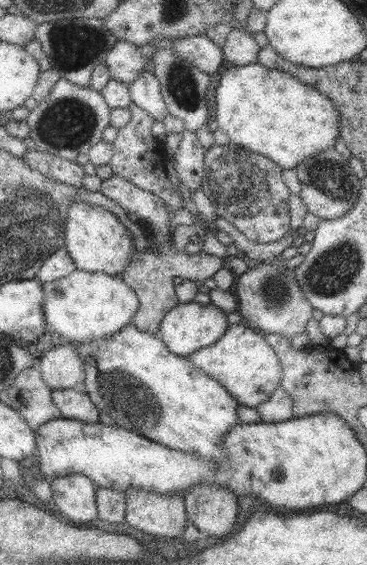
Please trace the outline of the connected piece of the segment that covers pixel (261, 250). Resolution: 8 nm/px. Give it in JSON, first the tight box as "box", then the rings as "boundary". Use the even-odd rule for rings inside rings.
{"box":[214,218,296,261],"boundary":[[[217,218],[214,228],[225,232],[231,237],[232,243],[236,246],[239,255],[246,255],[256,261],[268,261],[279,257],[285,248],[289,248],[296,239],[291,236],[290,232],[285,233],[279,240],[261,244],[257,241],[249,240],[244,234],[241,234],[228,220]]]}

